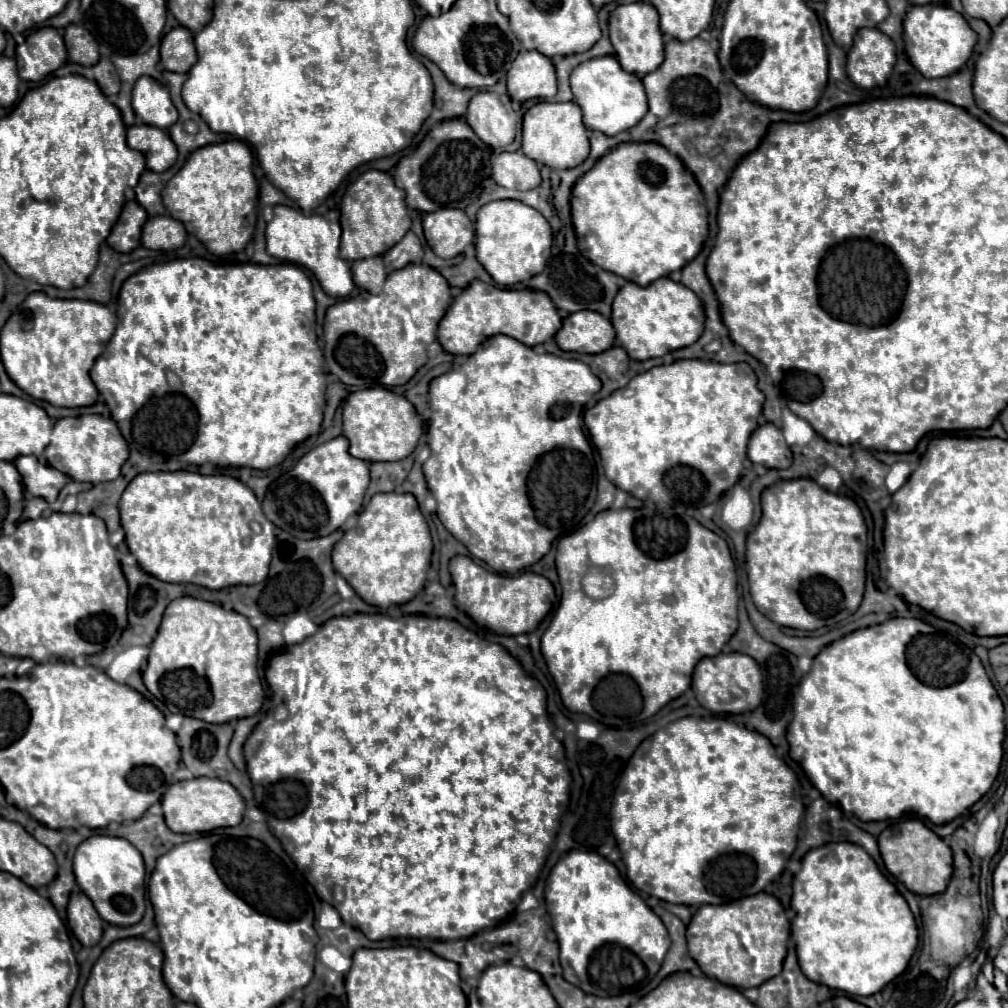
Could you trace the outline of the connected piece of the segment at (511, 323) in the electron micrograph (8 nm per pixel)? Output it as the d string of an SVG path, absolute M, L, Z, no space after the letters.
M473 279L463 289L463 293L453 299L449 311L439 321L437 341L441 343L443 351L451 355L471 355L475 353L477 345L481 345L487 337L499 333L533 347L551 339L559 329L561 329L561 317L547 293L533 289L519 289L519 291L503 289Z

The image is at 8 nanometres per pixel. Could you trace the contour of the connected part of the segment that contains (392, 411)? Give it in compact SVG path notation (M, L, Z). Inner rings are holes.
M385 387L353 391L343 405L343 435L349 439L349 453L363 461L399 461L413 453L423 433L421 419L415 407L403 397Z

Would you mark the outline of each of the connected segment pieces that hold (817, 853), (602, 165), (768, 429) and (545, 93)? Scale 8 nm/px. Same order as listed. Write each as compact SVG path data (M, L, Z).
M825 843L811 849L801 862L801 871L793 879L791 909L795 913L791 921L791 937L797 947L797 959L811 977L811 981L827 985L831 989L841 989L847 995L873 995L879 993L889 981L901 975L915 953L919 931L915 917L903 899L903 895L893 887L893 883L879 871L877 863L869 857L865 849L853 843Z
M623 143L605 153L593 169L589 169L571 191L571 217L577 233L579 249L595 265L621 275L637 285L649 285L671 271L679 271L691 261L707 233L707 215L703 193L695 177L685 169L683 161L663 149L659 143Z
M763 423L753 431L747 455L753 463L759 463L763 467L785 469L791 465L791 449L785 443L781 429L773 423Z
M521 51L517 59L513 61L511 69L507 71L507 93L515 101L527 101L527 99L551 99L557 93L557 79L555 79L555 67L553 63L535 51Z

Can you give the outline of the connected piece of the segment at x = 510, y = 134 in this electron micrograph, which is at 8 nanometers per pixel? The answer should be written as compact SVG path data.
M479 91L467 107L465 115L467 123L475 131L475 135L489 147L501 149L511 145L515 139L515 119L503 107L497 93Z

